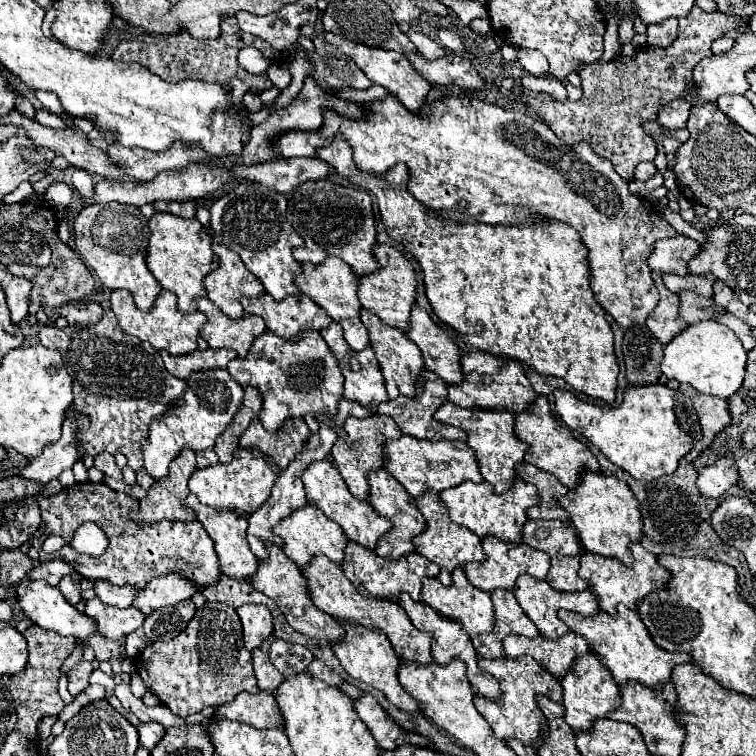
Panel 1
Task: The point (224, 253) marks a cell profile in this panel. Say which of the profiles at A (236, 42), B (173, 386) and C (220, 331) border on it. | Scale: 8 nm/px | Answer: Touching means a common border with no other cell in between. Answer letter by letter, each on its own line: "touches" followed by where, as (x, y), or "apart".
A: apart
B: apart
C: touches (221, 309)

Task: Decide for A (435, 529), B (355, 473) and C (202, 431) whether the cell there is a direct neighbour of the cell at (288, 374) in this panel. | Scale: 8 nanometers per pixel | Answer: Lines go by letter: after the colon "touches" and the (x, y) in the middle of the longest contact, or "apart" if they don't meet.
A: apart
B: touches (342, 431)
C: touches (233, 378)

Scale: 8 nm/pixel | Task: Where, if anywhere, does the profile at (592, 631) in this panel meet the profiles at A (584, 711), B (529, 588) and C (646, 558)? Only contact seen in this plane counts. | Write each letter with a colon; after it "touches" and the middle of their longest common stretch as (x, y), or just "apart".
A: touches (605, 667)
B: touches (572, 611)
C: touches (616, 608)

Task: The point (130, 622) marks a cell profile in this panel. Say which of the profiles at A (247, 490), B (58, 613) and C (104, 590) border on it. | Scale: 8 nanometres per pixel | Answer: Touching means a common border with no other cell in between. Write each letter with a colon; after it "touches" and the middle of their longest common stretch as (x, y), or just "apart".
A: apart
B: touches (91, 619)
C: touches (111, 604)

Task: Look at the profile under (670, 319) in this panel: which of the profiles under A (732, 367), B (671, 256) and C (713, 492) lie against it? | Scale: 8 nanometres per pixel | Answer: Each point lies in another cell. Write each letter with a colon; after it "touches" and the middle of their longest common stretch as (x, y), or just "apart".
A: touches (676, 336)
B: touches (657, 270)
C: apart

